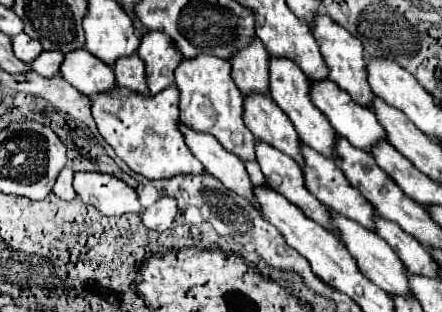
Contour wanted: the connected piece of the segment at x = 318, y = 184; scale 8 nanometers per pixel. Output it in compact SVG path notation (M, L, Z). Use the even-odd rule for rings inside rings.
M300 144L300 152L304 156L304 166L302 166L302 174L304 174L304 184L306 188L330 210L340 212L342 216L362 224L364 228L372 230L372 216L376 214L374 208L368 204L368 200L364 200L364 196L360 196L360 192L356 192L348 180L344 180L344 174L340 172L340 168L336 168L336 162L332 158L324 158L320 156L316 150L308 148L306 144Z

